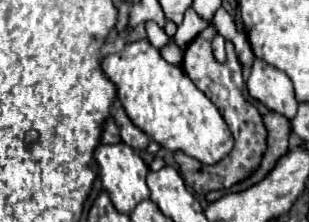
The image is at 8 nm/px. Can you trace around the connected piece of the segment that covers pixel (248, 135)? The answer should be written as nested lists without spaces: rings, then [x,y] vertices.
[[[208,26],[206,30],[202,30],[184,50],[184,60],[182,60],[182,70],[188,74],[188,78],[196,84],[198,90],[202,90],[220,110],[222,118],[226,120],[226,124],[230,126],[230,130],[234,132],[234,148],[228,156],[224,156],[218,164],[202,164],[196,158],[184,154],[184,152],[176,152],[174,160],[180,166],[180,172],[186,180],[186,184],[190,184],[195,193],[206,194],[210,190],[222,190],[228,188],[240,180],[244,180],[246,176],[252,174],[252,170],[256,170],[256,166],[260,164],[260,158],[264,154],[264,146],[266,146],[266,130],[262,124],[262,116],[258,112],[258,108],[248,102],[242,94],[244,90],[244,80],[242,80],[242,68],[236,56],[236,50],[230,42],[226,42],[226,60],[218,62],[212,54],[212,38],[214,38],[216,30],[212,26]]]

